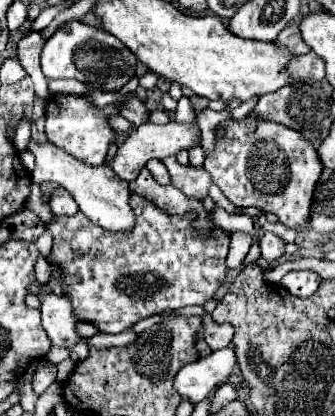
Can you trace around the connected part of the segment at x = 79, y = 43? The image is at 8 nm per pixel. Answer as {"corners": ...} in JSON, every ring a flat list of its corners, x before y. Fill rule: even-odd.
{"corners":[[70,20,62,24,48,38,40,62,42,62,42,72,48,80,60,80,60,78,76,78,80,82,92,80,104,84,106,90,120,90,134,76,136,56,106,30,80,24,78,20]]}

